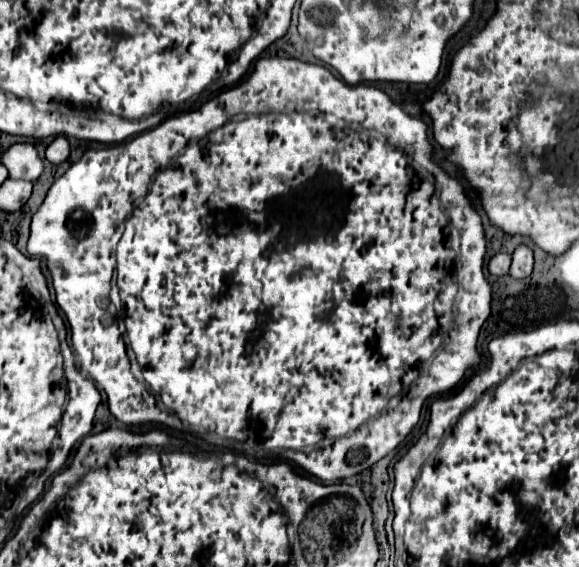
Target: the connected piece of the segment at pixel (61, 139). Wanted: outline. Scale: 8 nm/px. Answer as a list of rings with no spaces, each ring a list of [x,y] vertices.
[[[57,136],[46,148],[46,160],[50,164],[60,164],[70,155],[70,144],[65,136]]]

